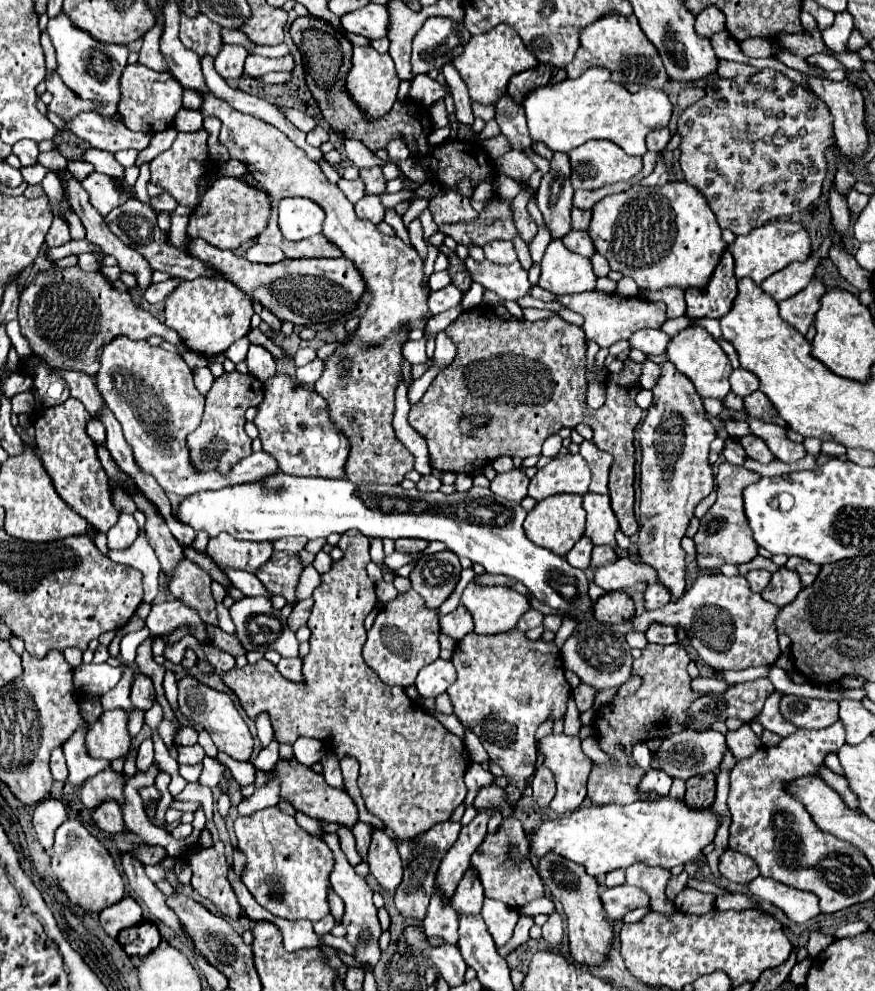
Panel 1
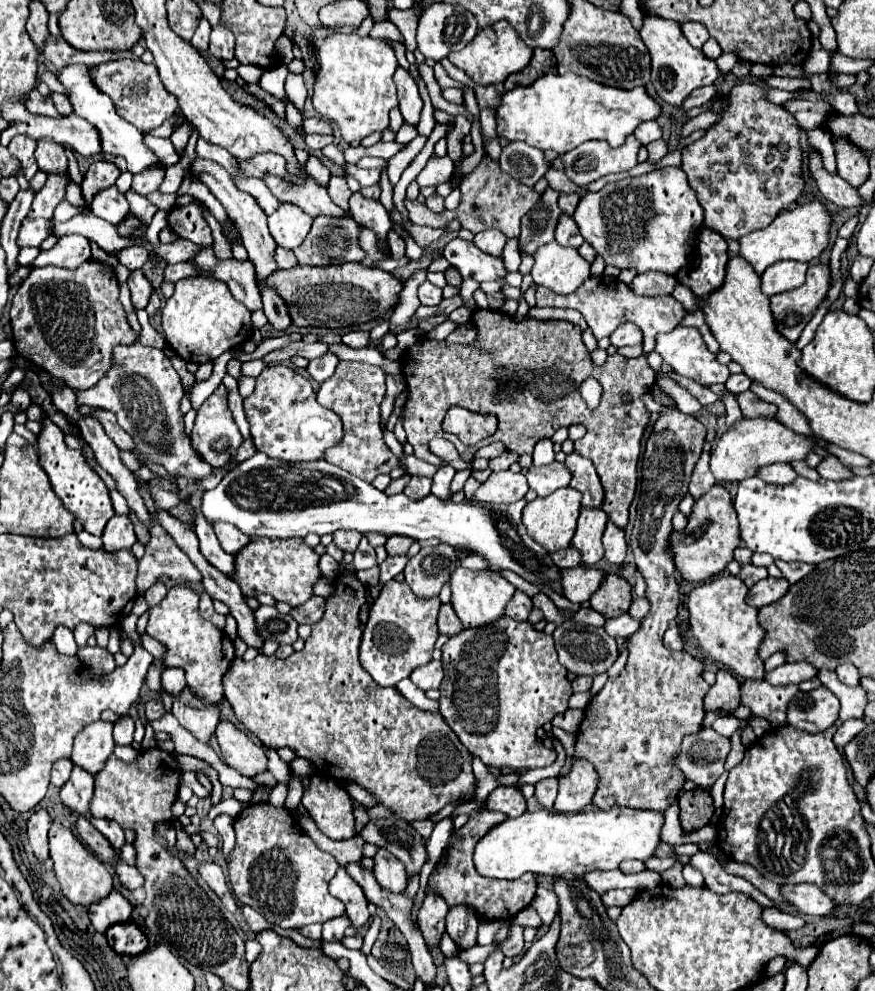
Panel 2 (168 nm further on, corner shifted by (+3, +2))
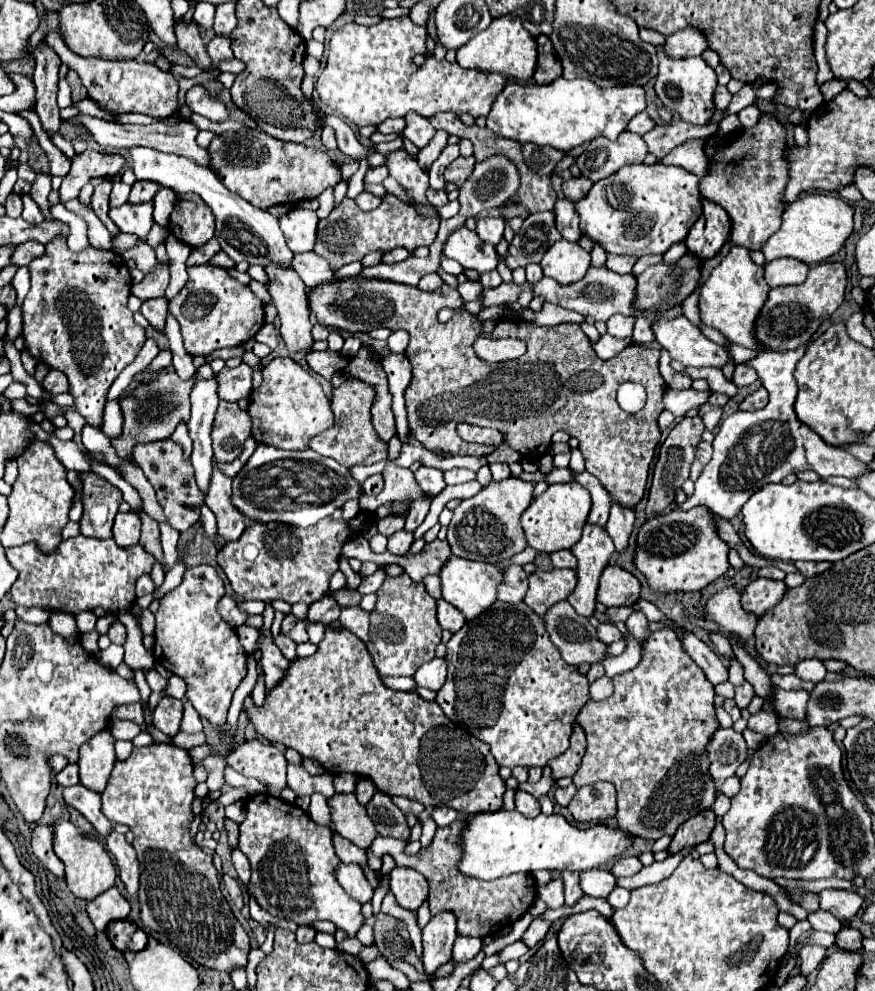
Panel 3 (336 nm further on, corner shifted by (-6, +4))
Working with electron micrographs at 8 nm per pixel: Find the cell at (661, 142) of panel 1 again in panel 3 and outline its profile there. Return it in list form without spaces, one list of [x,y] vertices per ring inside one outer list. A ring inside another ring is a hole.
[[[642,111],[642,113],[636,113],[632,119],[630,119],[630,123],[628,123],[628,131],[632,131],[632,133],[638,133],[638,135],[644,135],[644,133],[648,133],[650,129],[654,127],[654,121],[650,119],[650,115],[646,113],[646,111]]]

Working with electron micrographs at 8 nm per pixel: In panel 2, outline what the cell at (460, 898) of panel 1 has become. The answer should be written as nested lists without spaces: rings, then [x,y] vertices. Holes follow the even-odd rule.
[[[453,905],[447,913],[447,933],[459,947],[473,947],[477,943],[477,925],[479,915],[473,907]]]

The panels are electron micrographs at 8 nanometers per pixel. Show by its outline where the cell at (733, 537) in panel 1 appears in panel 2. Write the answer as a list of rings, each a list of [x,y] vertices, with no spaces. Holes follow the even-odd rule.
[[[715,485],[705,497],[693,505],[693,515],[689,517],[685,533],[673,531],[671,549],[675,553],[675,567],[683,579],[691,583],[705,581],[713,575],[719,575],[729,561],[733,561],[733,551],[741,545],[739,519],[733,509],[733,499],[727,487]]]

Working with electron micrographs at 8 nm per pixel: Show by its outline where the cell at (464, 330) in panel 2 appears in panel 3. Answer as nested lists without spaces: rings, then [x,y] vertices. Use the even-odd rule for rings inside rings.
[[[484,321],[484,335],[474,343],[474,351],[486,363],[502,363],[510,359],[518,359],[526,353],[526,343],[520,339],[492,339],[490,333],[494,329],[494,321]]]

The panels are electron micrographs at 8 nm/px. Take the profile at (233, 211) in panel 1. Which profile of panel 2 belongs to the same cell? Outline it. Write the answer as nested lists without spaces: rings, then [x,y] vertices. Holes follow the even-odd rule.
[[[189,203],[185,207],[175,207],[169,213],[169,227],[183,239],[199,245],[213,245],[213,235],[209,223],[203,217],[203,203]]]

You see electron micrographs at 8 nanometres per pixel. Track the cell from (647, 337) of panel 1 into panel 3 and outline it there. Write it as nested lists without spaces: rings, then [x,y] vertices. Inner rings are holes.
[[[614,315],[606,321],[606,327],[608,327],[608,333],[612,337],[618,337],[618,339],[624,339],[624,337],[632,337],[632,329],[634,329],[634,317],[626,317],[626,315]]]

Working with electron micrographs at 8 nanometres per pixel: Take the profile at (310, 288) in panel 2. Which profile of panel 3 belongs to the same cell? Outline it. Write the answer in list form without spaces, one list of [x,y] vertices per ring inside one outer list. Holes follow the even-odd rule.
[[[346,279],[312,289],[308,303],[312,315],[328,327],[350,333],[368,333],[376,327],[388,327],[390,331],[404,329],[410,333],[406,356],[412,365],[412,381],[404,391],[404,399],[410,435],[428,451],[444,455],[488,455],[492,447],[466,443],[456,435],[458,423],[470,423],[498,429],[504,433],[504,441],[524,459],[538,461],[548,451],[550,437],[562,429],[580,441],[578,447],[586,469],[598,477],[614,501],[636,507],[642,499],[648,467],[660,441],[656,419],[664,411],[662,395],[666,383],[658,371],[658,349],[632,343],[616,357],[604,361],[594,353],[590,339],[578,323],[540,327],[526,321],[500,319],[492,337],[524,339],[528,351],[520,359],[490,365],[472,349],[480,333],[480,319],[462,309],[464,301],[450,285],[424,293],[418,287],[388,281]],[[446,307],[455,309],[456,315],[440,323],[438,311]],[[624,381],[640,383],[648,391],[644,409],[634,415],[622,411],[616,403],[616,391]]]

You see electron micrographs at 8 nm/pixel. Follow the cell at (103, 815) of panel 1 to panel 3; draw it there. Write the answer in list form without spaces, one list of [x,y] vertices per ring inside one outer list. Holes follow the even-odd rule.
[[[112,831],[110,837],[106,837],[106,849],[114,857],[114,863],[118,867],[118,877],[122,879],[126,891],[130,895],[136,895],[138,891],[138,879],[140,879],[140,865],[134,853],[134,847],[124,839],[124,835]]]

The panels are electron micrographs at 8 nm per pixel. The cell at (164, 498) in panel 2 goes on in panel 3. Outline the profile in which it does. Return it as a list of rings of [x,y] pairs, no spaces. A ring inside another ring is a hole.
[[[172,439],[156,441],[152,445],[136,445],[134,447],[134,463],[144,471],[146,479],[152,483],[156,491],[156,499],[166,515],[166,521],[180,533],[190,529],[200,519],[200,507],[204,503],[204,493],[196,485],[194,467],[188,459],[184,459],[184,451]]]

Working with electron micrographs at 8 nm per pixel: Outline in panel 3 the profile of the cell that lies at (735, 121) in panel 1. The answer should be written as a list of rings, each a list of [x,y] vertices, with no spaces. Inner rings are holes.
[[[762,115],[756,127],[742,131],[734,143],[710,159],[708,173],[700,179],[700,193],[722,205],[732,219],[732,243],[750,251],[762,251],[768,237],[780,229],[782,189],[788,177],[788,163],[782,157],[786,149],[786,129],[770,115]],[[730,165],[736,171],[730,171]]]

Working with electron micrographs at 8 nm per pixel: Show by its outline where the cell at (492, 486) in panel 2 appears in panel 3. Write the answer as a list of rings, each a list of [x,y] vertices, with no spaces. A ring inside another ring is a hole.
[[[508,477],[500,483],[492,481],[478,495],[464,499],[454,509],[454,517],[448,525],[448,543],[452,555],[496,565],[502,559],[510,559],[516,553],[524,551],[526,537],[520,527],[520,515],[528,509],[532,501],[532,491],[532,483]]]

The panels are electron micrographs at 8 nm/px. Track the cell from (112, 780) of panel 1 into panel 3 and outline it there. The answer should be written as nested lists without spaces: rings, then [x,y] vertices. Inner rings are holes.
[[[164,743],[134,747],[132,755],[126,761],[116,763],[112,769],[108,787],[102,793],[102,813],[112,823],[128,825],[134,833],[132,847],[136,849],[140,861],[140,921],[144,923],[146,931],[160,943],[170,941],[170,947],[178,949],[182,955],[202,967],[232,971],[234,967],[246,967],[246,957],[250,951],[248,935],[230,911],[230,905],[220,891],[220,881],[212,857],[206,855],[190,835],[190,823],[194,819],[192,801],[196,797],[194,787],[196,779],[192,775],[192,759],[186,749]]]

